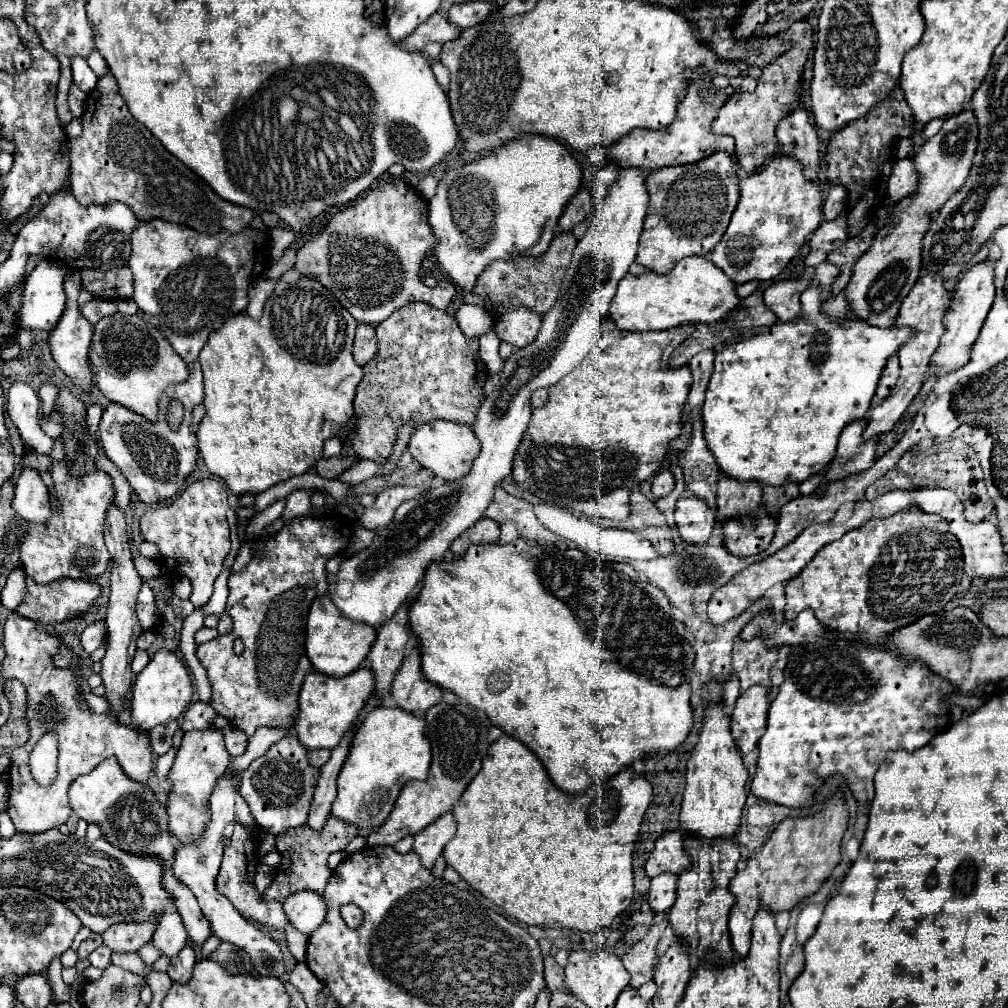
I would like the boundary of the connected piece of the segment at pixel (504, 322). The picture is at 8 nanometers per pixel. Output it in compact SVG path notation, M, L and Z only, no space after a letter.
M518 306L512 310L506 310L498 322L496 322L496 332L500 340L506 340L514 344L516 348L524 348L532 344L540 332L542 326L542 314Z

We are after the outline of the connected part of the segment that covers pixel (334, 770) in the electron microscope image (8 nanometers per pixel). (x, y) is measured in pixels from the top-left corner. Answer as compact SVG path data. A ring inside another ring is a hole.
M350 730L350 734L346 734L340 744L332 750L330 760L320 768L320 778L318 778L318 786L312 798L312 806L310 806L310 814L308 814L308 822L306 826L310 826L312 830L322 830L328 816L330 816L330 806L334 802L334 784L338 778L338 772L342 768L342 760L346 760L346 752L350 746L350 736L354 734L354 730Z

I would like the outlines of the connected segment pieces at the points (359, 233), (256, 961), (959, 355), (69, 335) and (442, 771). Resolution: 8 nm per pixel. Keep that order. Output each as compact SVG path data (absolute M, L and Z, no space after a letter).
M394 180L366 192L336 212L326 228L298 250L294 270L302 276L316 276L318 282L364 324L380 324L408 302L428 302L446 310L456 294L456 284L444 280L428 288L418 278L424 256L436 248L436 236L428 224L428 202L422 198L424 196L404 180Z
M226 774L216 784L216 788L210 796L210 806L212 806L212 820L206 824L202 836L194 842L182 842L176 848L174 864L172 864L174 876L182 884L186 884L190 888L190 892L196 896L204 916L210 920L214 936L218 936L222 942L230 942L230 944L236 944L238 948L244 948L250 954L254 970L258 975L278 978L284 972L284 960L282 960L280 946L266 932L260 932L246 918L242 918L238 914L238 910L230 904L230 900L216 890L216 876L220 870L222 848L224 848L222 840L232 836L232 830L236 824L244 824L244 828L250 828L250 830L256 828L254 816L246 808L246 802L242 800L242 796L238 796L238 780L230 780L230 776Z
M986 258L978 264L974 264L972 268L968 268L966 272L962 272L960 280L958 280L958 288L956 288L956 296L954 296L954 304L950 306L950 312L946 314L946 320L944 320L944 336L940 340L940 346L938 350L934 352L932 356L932 366L936 366L938 374L946 374L950 370L956 370L960 366L964 366L968 362L968 352L970 352L970 346L974 344L984 320L986 320L986 314L994 302L994 294L996 294L996 288L994 288L994 264L996 260L992 258Z
M71 270L64 281L64 290L67 297L66 310L60 316L58 324L50 330L48 344L50 344L50 352L52 352L54 360L56 360L56 364L64 370L64 374L68 374L68 378L72 380L72 384L80 386L82 390L90 390L92 374L90 374L90 364L88 364L88 348L90 348L90 342L92 342L92 330L94 328L80 314L80 308L78 308L77 299L81 288L82 284L79 270Z
M440 702L426 712L424 720L426 720L426 738L432 744L432 766L430 766L428 780L410 780L404 784L386 824L382 824L376 832L368 836L370 846L396 844L400 838L408 834L416 834L428 824L432 824L440 814L454 808L464 788L482 768L482 758L486 756L486 750L488 750L486 734L490 724L484 712L474 710L464 702L456 706Z

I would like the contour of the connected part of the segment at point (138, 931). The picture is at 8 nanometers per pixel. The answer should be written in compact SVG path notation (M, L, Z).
M152 916L146 922L124 922L114 924L104 934L104 944L112 948L114 952L136 952L142 944L150 942L154 932L156 916Z

